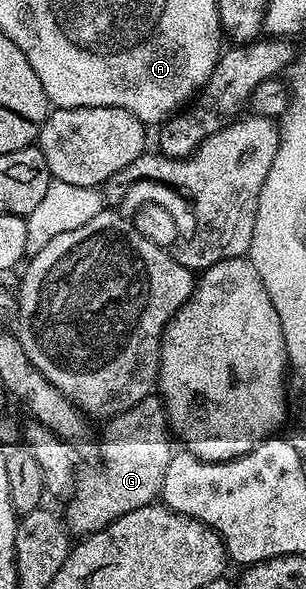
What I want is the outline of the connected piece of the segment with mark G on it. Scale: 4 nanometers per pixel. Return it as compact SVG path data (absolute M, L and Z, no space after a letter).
M151 394L143 398L143 402L123 410L117 416L108 417L106 424L109 425L101 432L101 469L94 474L90 484L82 483L64 505L65 526L77 538L84 538L90 532L103 530L112 520L118 520L123 514L154 503L160 497L163 474L167 474L167 466L175 454L175 448L169 445L171 436L167 431L167 417L163 411L163 400L160 395Z

